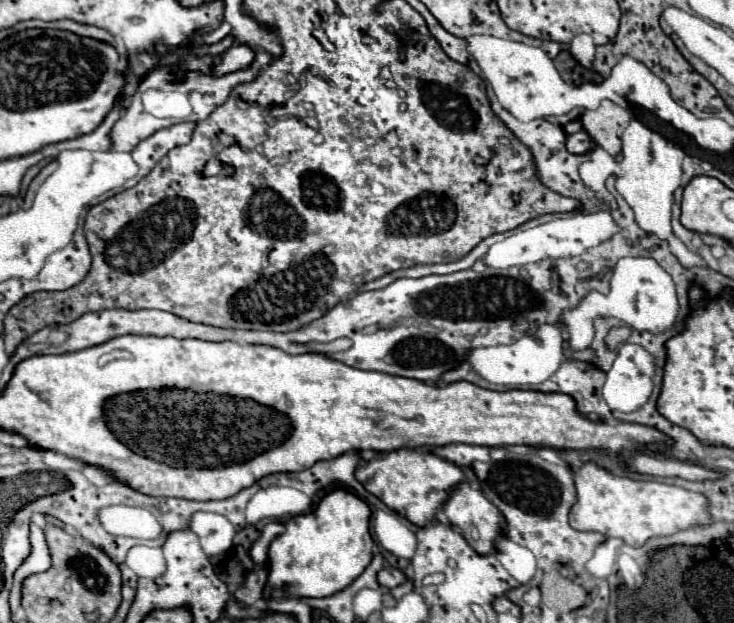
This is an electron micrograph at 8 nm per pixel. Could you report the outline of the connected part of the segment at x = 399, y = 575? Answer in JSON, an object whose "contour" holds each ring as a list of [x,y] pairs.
{"contour":[[[384,568],[384,570],[378,572],[378,582],[380,582],[380,586],[396,588],[402,582],[406,582],[406,574],[402,570],[398,570],[398,568]]]}

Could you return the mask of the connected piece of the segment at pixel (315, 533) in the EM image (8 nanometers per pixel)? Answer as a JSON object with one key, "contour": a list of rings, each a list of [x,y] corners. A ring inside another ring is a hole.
{"contour":[[[346,488],[328,492],[314,512],[292,516],[286,522],[286,532],[270,544],[270,574],[264,598],[270,596],[268,586],[274,586],[274,596],[296,598],[324,598],[350,586],[372,560],[374,540],[370,534],[370,516],[370,506]]]}

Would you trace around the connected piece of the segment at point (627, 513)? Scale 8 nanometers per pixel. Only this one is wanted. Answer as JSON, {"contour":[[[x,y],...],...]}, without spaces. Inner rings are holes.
{"contour":[[[596,464],[580,466],[574,472],[574,484],[576,502],[572,506],[572,528],[620,538],[630,546],[642,546],[652,536],[674,534],[688,526],[712,520],[706,512],[706,498],[698,492],[652,480],[618,478]]]}

